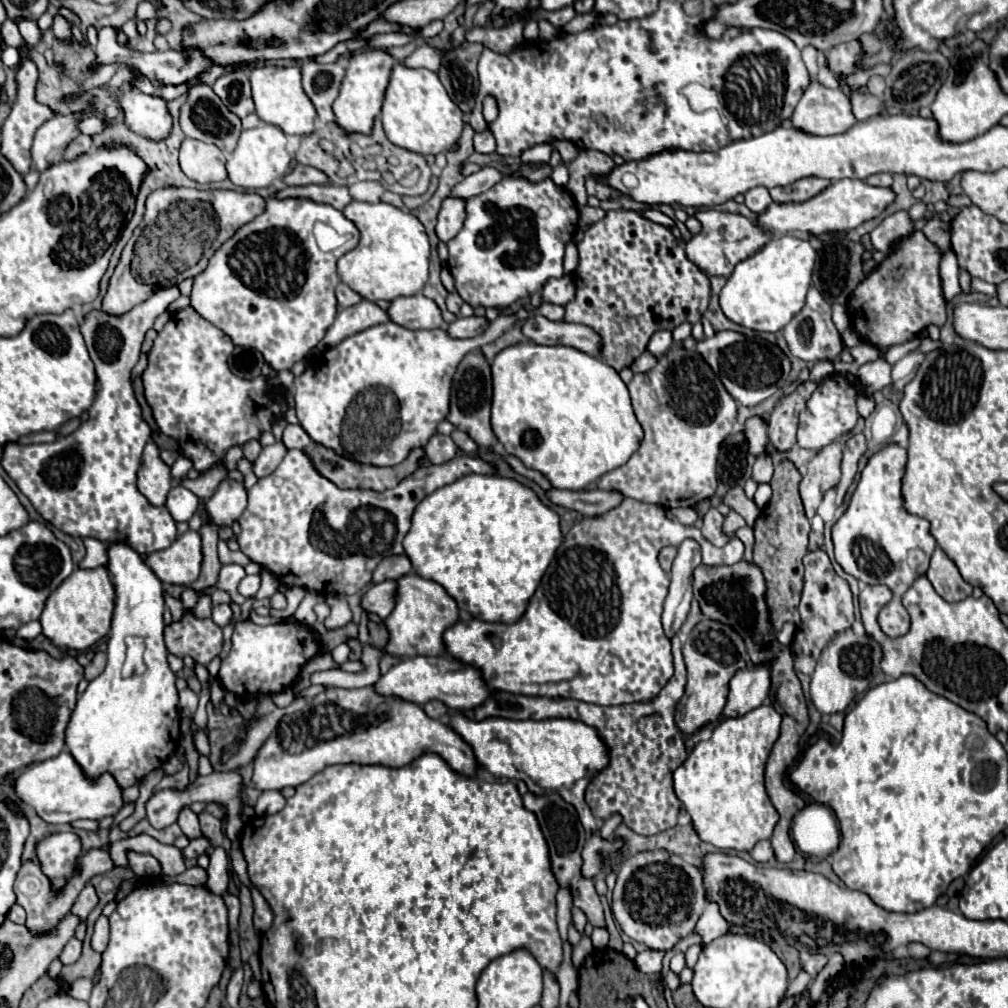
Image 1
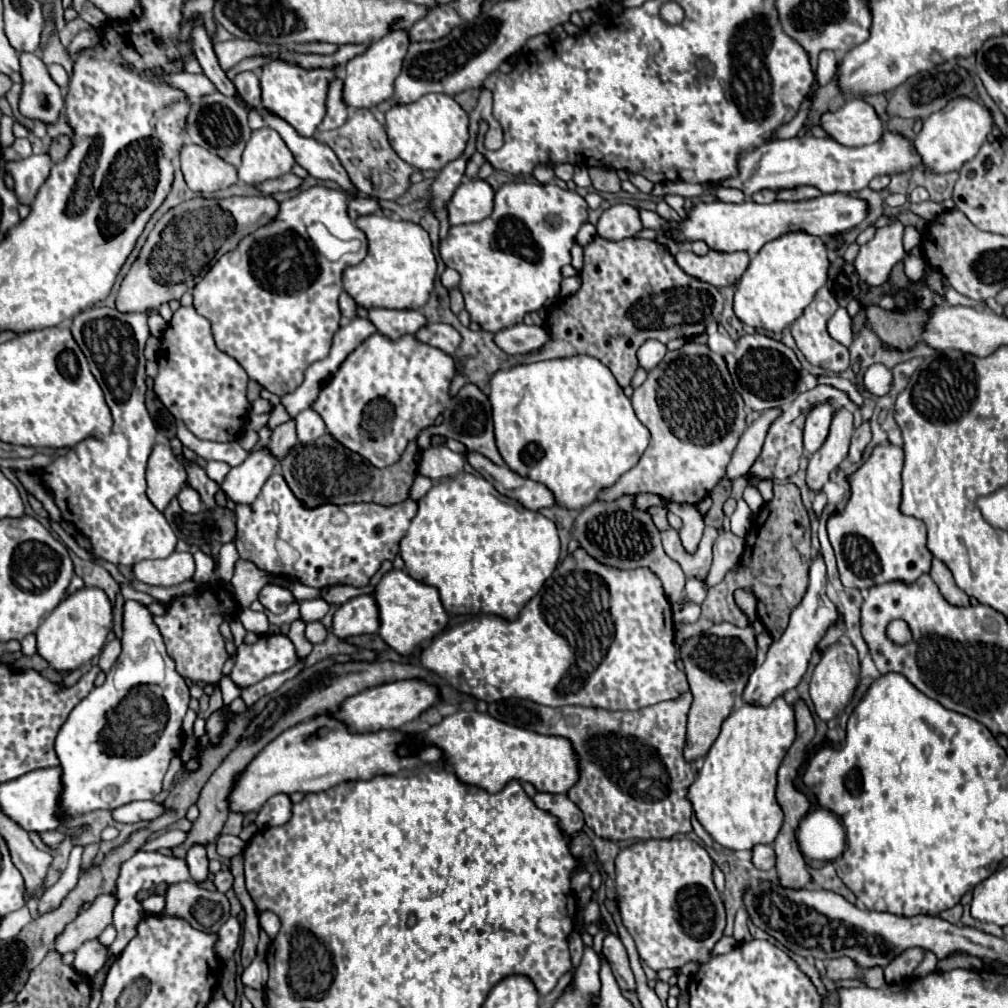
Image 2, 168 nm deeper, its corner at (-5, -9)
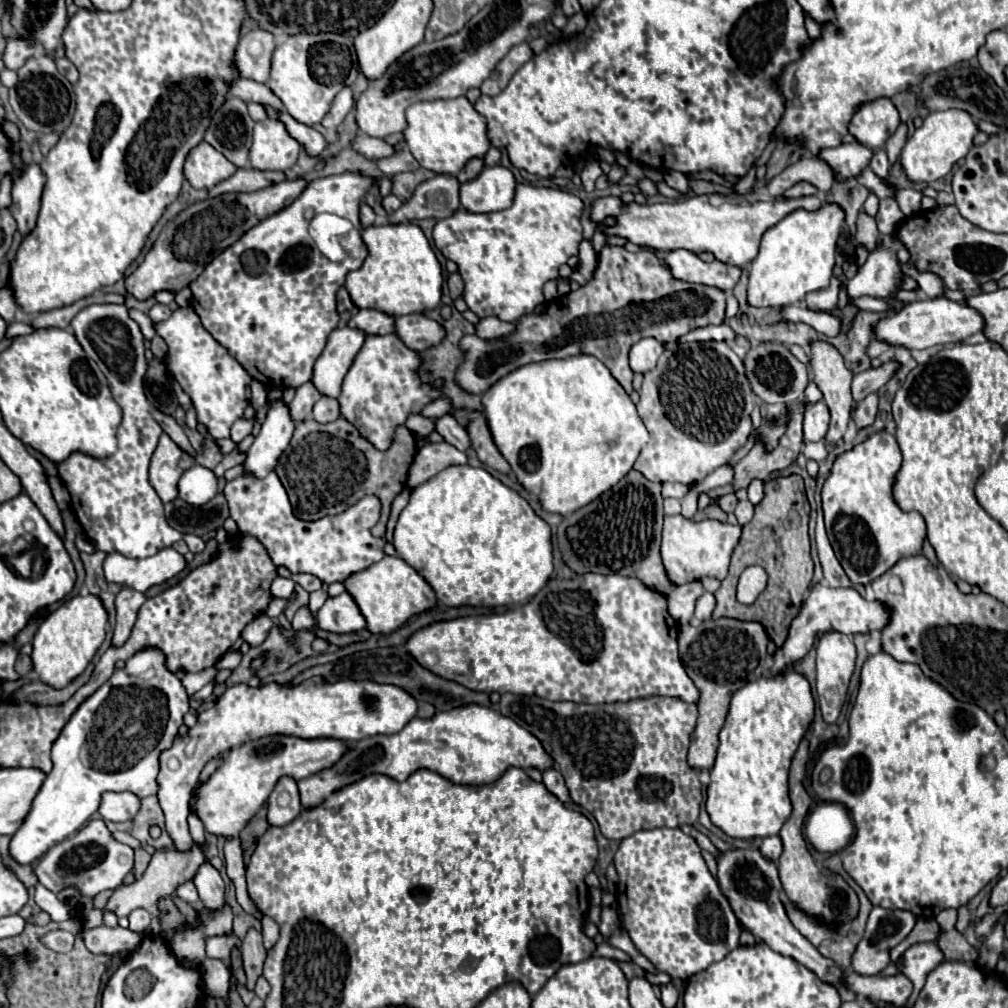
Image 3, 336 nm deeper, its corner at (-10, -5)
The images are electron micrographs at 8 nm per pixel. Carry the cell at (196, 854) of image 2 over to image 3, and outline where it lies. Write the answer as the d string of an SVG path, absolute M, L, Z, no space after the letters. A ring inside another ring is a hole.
M204 863L198 869L198 873L194 877L194 885L198 889L198 895L200 895L200 901L202 901L204 909L218 911L218 909L226 907L224 881L222 881L220 873L210 863Z

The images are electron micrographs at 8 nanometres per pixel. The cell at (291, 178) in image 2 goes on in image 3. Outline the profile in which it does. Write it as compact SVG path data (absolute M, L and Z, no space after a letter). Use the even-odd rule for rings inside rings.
M238 169L232 177L220 181L212 189L208 189L210 197L218 197L222 193L236 191L258 191L268 185L284 181L286 175L282 171L258 171L258 169Z

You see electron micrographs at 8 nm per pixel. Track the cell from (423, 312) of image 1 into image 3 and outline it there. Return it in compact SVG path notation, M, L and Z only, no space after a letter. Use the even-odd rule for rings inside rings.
M360 309L350 321L348 327L360 329L366 335L388 335L392 333L392 317L386 313L380 313L376 309Z

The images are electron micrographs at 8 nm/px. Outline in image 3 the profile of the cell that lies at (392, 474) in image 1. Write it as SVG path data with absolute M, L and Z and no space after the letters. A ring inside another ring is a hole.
M304 419L296 425L290 445L278 459L276 475L280 477L294 517L302 521L316 521L326 515L338 515L344 509L352 507L366 493L372 493L380 499L382 511L380 521L372 527L374 537L384 537L386 521L390 517L390 505L394 497L402 491L406 473L416 455L416 439L410 429L398 425L394 431L394 445L386 451L374 449L374 445L360 435L360 431L346 419L322 425L314 419Z

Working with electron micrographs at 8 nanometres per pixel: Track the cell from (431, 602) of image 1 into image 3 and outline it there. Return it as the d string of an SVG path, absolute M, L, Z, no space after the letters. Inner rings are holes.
M384 555L378 563L370 565L364 571L348 575L342 585L356 601L360 613L366 619L366 629L370 633L392 633L396 631L408 617L432 609L436 605L436 597L432 587L400 557Z

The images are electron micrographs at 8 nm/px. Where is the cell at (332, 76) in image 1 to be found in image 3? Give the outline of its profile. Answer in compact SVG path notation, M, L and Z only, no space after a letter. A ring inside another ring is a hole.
M348 87L348 89L342 89L342 91L334 97L330 111L328 111L326 117L322 119L322 125L324 125L324 127L330 127L330 129L336 129L336 127L344 121L344 117L348 115L348 111L350 111L352 107L354 107L352 89L350 89L350 87Z

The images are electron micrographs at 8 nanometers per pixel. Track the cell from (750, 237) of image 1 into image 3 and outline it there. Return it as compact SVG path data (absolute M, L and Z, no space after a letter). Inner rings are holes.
M685 249L668 253L664 257L664 265L680 281L710 285L710 287L718 287L722 291L732 291L732 287L736 285L736 281L740 279L740 273L742 273L742 269L724 265L720 261L704 263L698 255L688 253Z

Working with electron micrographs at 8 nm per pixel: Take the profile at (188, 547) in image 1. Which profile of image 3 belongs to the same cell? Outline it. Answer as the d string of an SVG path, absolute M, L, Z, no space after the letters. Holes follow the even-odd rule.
M164 547L156 555L144 559L130 559L120 553L110 553L104 559L104 577L106 581L132 587L136 591L146 591L152 585L160 585L176 577L184 567L184 557L172 547Z

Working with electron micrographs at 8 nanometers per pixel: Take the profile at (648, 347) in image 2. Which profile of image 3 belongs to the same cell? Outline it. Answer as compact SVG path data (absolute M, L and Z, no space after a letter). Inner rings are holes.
M648 337L648 339L640 339L636 345L632 345L630 349L630 369L634 373L646 373L652 371L656 367L656 361L660 357L660 353L664 351L662 343L658 343L656 339Z

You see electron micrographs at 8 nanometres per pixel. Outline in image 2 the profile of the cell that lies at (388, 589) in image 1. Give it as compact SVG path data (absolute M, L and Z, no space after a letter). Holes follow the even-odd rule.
M361 595L341 605L333 617L333 633L351 637L379 631L379 607L373 595Z

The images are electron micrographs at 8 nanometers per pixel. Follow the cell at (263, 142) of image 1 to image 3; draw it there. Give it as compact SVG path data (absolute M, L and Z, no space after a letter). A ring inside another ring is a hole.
M266 117L254 125L254 143L250 149L250 165L254 169L286 171L298 159L300 143L286 131L280 119Z

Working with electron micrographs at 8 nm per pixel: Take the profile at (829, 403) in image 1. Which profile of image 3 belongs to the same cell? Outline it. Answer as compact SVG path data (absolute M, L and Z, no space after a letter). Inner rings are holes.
M824 401L808 405L804 411L804 441L820 441L828 431L830 413Z

